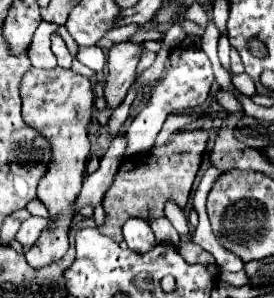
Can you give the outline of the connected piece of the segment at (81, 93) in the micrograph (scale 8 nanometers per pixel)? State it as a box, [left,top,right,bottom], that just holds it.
[20,69,92,269]

